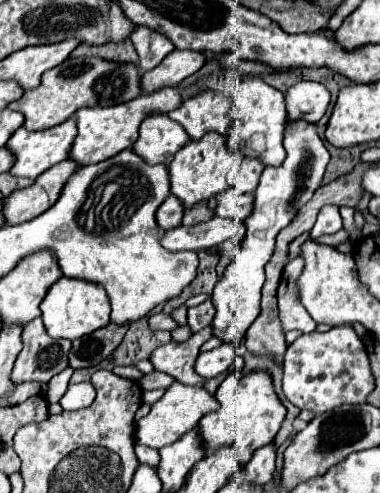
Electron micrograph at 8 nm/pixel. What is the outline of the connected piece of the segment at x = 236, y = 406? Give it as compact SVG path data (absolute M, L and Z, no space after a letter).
M256 370L248 376L242 375L240 371L229 373L214 396L220 402L220 408L216 412L206 414L200 420L200 424L198 424L200 446L206 452L220 450L222 446L232 446L232 448L236 448L236 452L240 456L240 464L244 468L246 462L252 458L252 452L258 446L264 446L274 440L274 436L280 430L280 424L286 416L286 408L280 404L270 376L260 370Z

